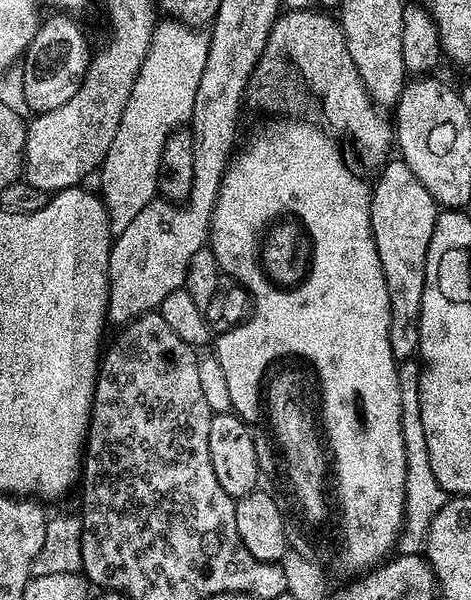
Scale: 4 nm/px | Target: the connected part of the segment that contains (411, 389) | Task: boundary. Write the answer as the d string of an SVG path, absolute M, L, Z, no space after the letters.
M403 376L400 380L401 423L403 424L404 452L407 456L407 484L405 485L405 524L398 538L397 550L400 554L418 554L424 549L425 534L445 504L449 495L435 478L427 453L427 440L423 431L422 413L419 412L417 383Z

